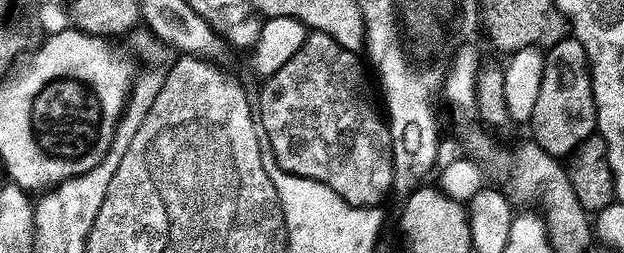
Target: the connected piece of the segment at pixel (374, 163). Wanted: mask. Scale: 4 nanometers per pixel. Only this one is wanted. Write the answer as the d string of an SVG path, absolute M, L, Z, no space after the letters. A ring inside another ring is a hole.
M312 31L305 34L304 44L298 53L294 53L294 57L290 57L290 61L286 61L278 73L263 80L260 107L258 103L258 123L263 138L270 141L278 165L286 169L286 173L313 179L334 189L334 193L338 193L338 197L342 197L342 201L352 207L380 207L388 190L391 192L394 187L392 137L377 100L376 103L372 100L372 91L364 76L365 64L362 59L360 64L359 58L361 56L357 52L346 50L326 33ZM303 67L316 72L309 79L299 79L296 71Z

